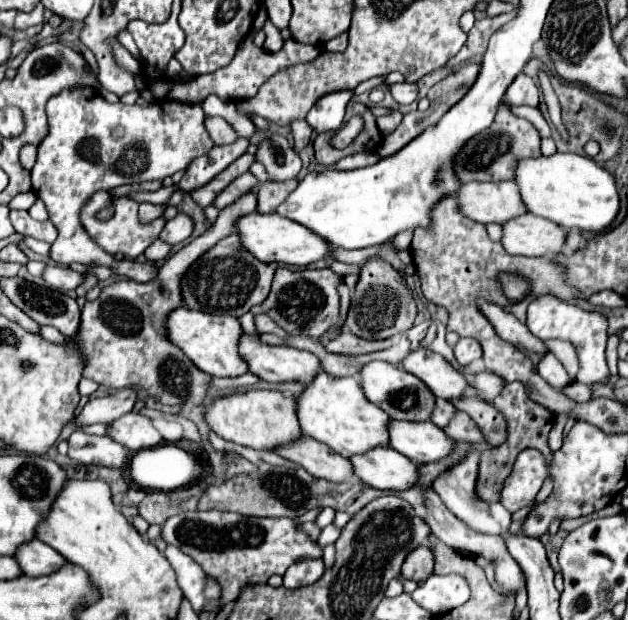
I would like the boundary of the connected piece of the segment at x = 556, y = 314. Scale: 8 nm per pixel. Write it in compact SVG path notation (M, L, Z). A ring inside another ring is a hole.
M543 293L535 297L527 309L527 327L529 331L539 337L541 341L549 339L561 339L569 341L579 357L579 373L577 381L579 383L597 383L597 381L607 381L609 369L605 363L605 345L607 345L607 317L599 311L585 311L573 303L567 303L553 293Z

